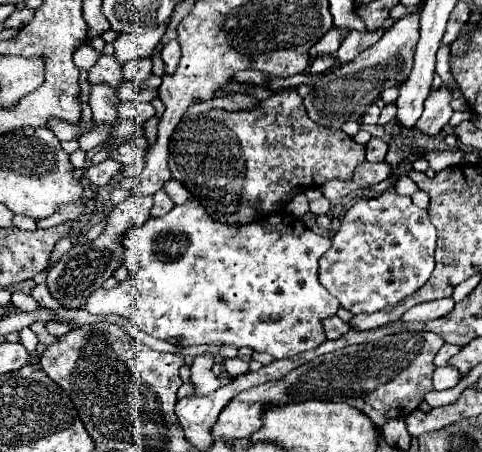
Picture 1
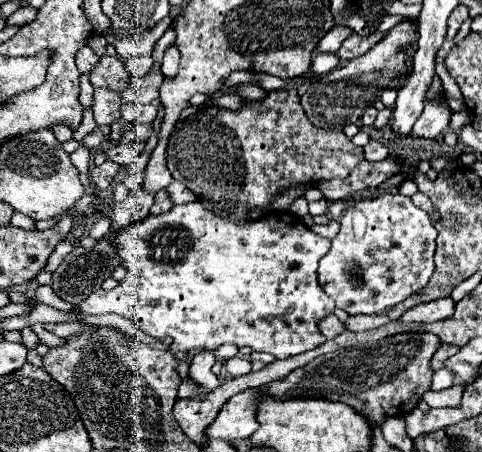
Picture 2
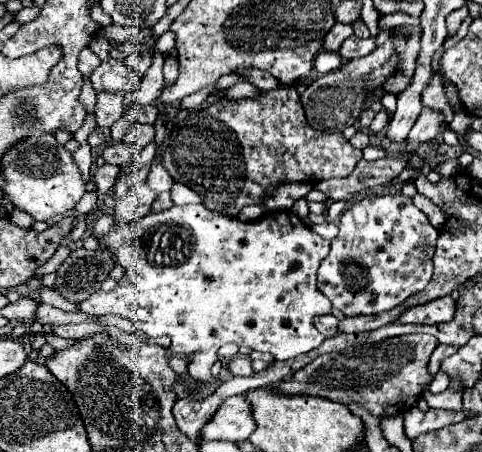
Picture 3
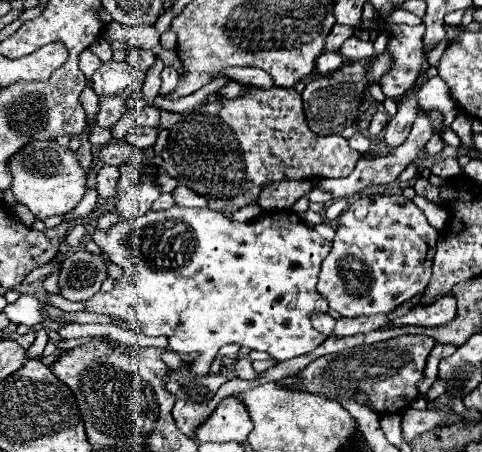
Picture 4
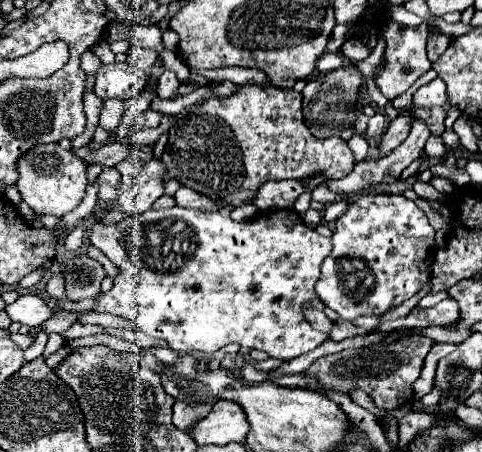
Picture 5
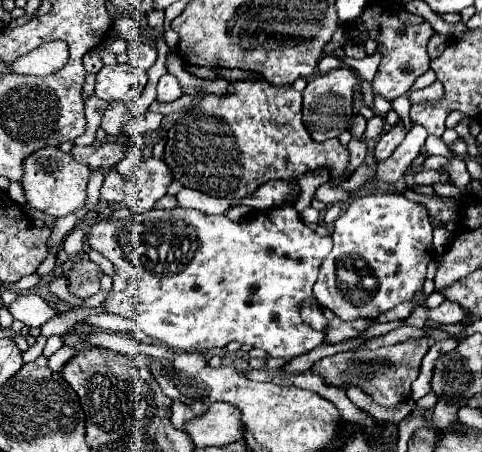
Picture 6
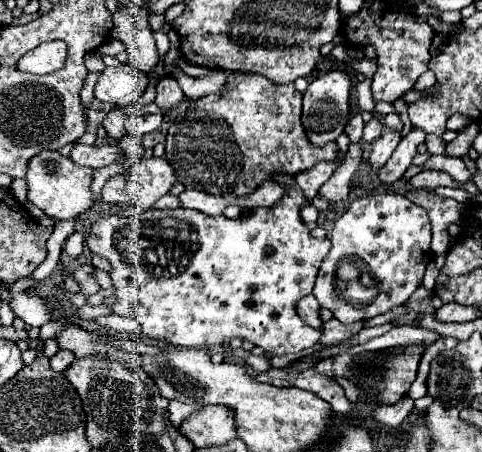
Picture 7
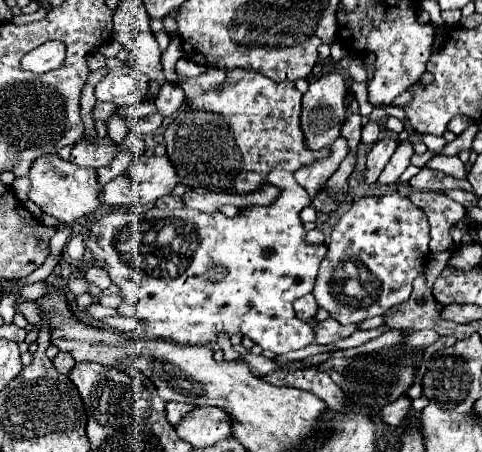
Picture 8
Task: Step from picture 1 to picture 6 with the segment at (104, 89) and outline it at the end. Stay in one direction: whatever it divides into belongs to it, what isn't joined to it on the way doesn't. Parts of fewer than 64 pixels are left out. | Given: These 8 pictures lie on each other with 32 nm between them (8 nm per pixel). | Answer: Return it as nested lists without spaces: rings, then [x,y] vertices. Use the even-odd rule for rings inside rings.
[[[114,100],[114,102],[108,102],[108,108],[104,110],[104,116],[102,116],[102,124],[100,126],[110,136],[118,136],[120,130],[122,130],[124,118],[126,118],[126,104]]]

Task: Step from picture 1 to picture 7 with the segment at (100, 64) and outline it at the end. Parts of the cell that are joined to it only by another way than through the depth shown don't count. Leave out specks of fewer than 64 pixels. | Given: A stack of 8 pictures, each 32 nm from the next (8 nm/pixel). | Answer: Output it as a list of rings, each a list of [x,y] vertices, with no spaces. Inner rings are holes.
[[[130,64],[104,68],[96,82],[94,96],[110,104],[128,106],[136,102],[146,90],[146,74]]]

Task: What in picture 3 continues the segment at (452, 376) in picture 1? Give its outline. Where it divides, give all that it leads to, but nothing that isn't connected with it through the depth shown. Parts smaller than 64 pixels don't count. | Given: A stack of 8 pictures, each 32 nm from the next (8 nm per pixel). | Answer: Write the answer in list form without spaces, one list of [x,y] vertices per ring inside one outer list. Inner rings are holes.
[[[438,370],[438,374],[434,376],[434,380],[432,380],[432,384],[430,384],[430,392],[444,392],[446,388],[450,386],[450,376],[448,376],[448,372],[442,372],[442,370]]]

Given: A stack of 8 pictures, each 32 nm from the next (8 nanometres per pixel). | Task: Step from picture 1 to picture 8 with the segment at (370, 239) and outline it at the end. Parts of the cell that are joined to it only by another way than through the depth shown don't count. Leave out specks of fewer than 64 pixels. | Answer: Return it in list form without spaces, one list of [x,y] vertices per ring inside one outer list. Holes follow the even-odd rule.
[[[386,194],[356,200],[330,234],[328,254],[320,264],[312,292],[318,306],[326,308],[340,324],[358,324],[366,318],[386,314],[410,298],[414,280],[430,260],[428,242],[430,224],[426,212],[406,196]]]

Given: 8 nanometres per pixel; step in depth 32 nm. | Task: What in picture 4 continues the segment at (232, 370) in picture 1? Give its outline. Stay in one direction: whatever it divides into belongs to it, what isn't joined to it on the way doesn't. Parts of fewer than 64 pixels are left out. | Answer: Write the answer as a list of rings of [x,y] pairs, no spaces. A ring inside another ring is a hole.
[[[238,358],[238,360],[234,362],[234,372],[236,372],[236,376],[242,376],[242,378],[256,378],[256,376],[258,376],[258,374],[254,372],[252,362],[250,362],[248,358]]]

